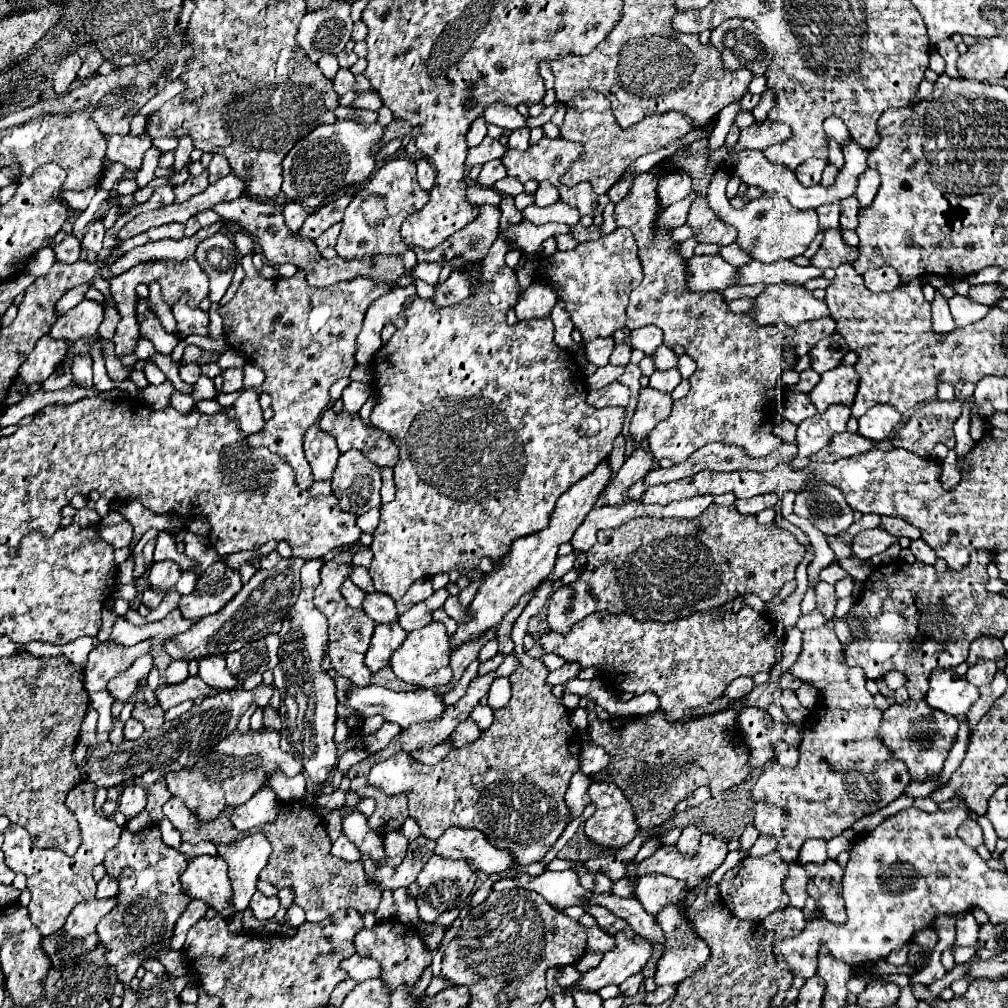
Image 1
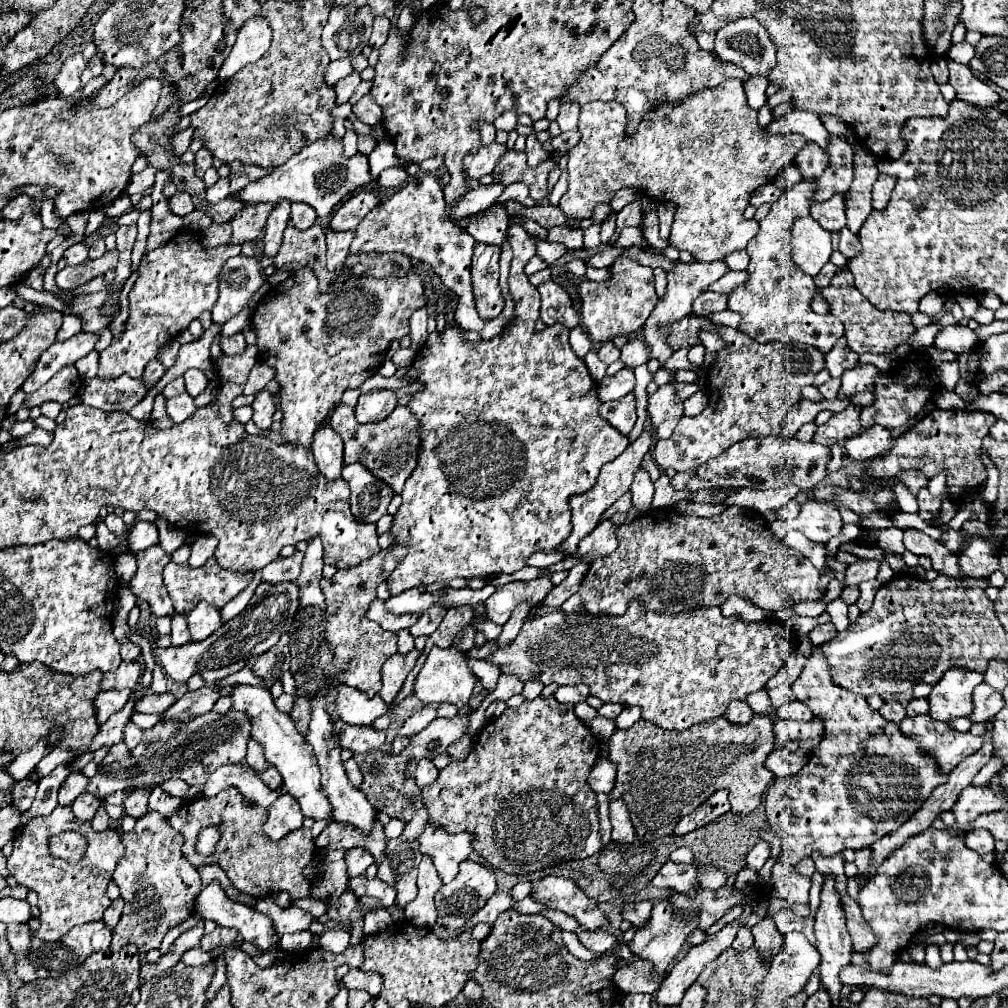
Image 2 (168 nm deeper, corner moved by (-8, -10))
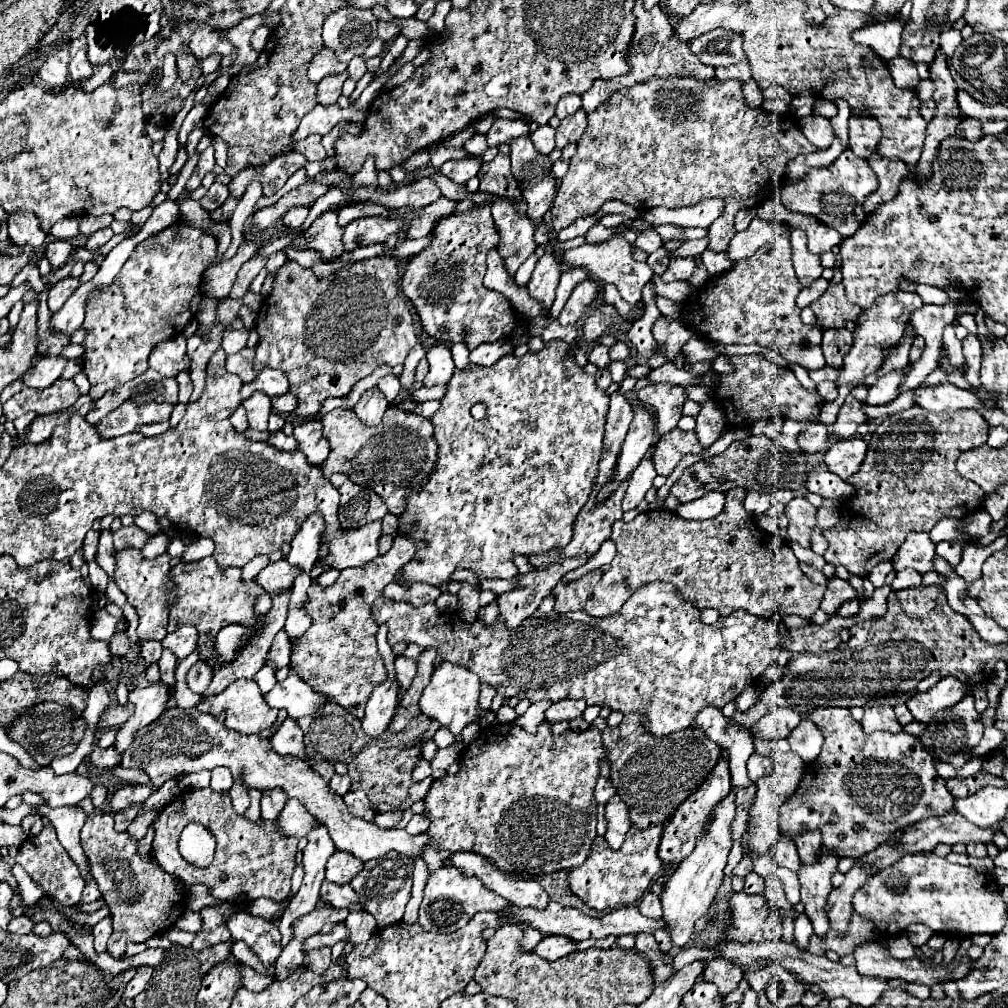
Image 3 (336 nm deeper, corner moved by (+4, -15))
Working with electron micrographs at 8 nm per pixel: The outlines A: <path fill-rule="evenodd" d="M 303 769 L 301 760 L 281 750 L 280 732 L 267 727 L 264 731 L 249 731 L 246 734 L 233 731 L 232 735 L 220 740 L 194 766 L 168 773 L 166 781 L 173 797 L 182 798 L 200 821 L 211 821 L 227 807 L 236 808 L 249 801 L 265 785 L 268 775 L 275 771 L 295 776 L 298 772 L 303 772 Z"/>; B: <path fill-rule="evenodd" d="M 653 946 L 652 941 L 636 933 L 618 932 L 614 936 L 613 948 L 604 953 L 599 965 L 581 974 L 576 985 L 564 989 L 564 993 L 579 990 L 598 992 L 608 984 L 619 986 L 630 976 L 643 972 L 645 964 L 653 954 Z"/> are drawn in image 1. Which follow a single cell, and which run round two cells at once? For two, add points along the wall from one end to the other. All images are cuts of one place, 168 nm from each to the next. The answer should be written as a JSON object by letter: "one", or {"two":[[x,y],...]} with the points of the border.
{"A":"one","B":"one"}

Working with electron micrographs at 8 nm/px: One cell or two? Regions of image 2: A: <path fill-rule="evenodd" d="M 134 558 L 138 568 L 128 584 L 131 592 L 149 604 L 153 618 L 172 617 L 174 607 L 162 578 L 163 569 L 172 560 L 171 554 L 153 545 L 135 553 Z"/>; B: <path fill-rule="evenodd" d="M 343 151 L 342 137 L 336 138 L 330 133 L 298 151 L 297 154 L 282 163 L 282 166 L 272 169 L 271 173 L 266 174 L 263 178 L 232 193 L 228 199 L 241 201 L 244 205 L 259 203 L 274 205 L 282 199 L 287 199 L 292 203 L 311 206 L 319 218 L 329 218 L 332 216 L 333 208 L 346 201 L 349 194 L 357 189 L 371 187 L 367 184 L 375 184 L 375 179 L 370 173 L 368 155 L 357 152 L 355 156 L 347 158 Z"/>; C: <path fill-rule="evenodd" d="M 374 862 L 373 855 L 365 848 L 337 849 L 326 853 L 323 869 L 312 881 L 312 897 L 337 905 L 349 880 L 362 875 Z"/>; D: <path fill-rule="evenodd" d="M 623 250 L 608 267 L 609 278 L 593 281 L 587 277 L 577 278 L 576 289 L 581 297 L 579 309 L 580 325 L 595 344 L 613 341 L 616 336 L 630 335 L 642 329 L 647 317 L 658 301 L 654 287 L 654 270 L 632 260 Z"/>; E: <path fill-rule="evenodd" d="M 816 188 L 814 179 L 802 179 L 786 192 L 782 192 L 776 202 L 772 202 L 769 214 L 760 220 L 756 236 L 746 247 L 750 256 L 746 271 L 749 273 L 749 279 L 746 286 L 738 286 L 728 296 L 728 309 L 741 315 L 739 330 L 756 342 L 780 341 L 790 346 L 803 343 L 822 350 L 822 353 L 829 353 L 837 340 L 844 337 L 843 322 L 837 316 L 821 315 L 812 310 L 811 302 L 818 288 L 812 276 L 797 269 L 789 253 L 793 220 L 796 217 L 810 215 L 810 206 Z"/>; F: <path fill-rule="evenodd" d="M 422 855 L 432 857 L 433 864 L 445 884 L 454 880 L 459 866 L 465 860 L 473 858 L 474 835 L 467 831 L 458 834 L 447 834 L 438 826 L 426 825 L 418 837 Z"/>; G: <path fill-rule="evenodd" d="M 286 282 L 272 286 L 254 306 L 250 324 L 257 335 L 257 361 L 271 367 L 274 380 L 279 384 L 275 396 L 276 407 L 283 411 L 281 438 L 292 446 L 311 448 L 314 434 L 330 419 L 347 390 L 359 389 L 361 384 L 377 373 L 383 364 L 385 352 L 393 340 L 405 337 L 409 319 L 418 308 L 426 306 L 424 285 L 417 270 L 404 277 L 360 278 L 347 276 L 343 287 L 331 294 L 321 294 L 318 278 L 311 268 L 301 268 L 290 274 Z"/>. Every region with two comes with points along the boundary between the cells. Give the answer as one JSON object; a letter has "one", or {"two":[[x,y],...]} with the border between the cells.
{"A":"one","B":"one","C":{"two":[[347,850],[343,857],[346,865],[346,874],[349,879]]},"D":"one","E":"one","F":"one","G":"one"}

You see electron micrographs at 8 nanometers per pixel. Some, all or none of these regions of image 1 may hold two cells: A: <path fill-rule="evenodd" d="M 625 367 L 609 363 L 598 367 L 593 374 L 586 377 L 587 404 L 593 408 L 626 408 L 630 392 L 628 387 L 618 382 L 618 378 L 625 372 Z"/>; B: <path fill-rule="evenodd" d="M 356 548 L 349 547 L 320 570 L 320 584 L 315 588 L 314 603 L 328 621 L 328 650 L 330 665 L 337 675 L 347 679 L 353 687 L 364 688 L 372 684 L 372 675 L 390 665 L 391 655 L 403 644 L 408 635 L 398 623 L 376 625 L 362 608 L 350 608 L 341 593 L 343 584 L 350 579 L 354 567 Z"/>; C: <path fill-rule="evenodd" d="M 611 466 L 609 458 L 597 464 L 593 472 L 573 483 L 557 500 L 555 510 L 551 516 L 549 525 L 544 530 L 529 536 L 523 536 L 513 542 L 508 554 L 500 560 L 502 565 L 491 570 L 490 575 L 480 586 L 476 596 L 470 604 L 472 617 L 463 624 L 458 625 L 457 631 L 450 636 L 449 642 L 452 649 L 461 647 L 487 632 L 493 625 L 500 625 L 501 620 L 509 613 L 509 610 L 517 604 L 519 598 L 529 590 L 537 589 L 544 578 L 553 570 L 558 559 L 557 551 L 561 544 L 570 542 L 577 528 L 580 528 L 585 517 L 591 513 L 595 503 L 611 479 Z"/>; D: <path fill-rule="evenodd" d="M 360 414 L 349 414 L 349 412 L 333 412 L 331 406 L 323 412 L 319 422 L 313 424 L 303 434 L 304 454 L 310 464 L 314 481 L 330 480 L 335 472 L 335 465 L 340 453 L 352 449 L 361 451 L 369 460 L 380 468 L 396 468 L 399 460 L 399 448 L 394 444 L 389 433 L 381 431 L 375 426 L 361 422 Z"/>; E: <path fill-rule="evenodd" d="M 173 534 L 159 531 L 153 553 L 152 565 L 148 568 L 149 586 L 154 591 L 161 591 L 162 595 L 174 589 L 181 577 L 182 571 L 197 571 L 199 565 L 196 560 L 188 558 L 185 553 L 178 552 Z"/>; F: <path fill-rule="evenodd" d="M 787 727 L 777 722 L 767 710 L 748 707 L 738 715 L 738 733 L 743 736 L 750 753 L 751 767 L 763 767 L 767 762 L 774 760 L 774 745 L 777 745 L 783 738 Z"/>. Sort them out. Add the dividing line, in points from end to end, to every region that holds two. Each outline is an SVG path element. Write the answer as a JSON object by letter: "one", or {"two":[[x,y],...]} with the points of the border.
{"A":{"two":[[617,381],[611,381],[603,387],[588,391]]},"B":{"two":[[375,624],[363,657],[364,664],[372,674]]},"C":"one","D":{"two":[[318,423],[336,442],[340,452]]},"E":{"two":[[154,563],[162,560],[171,560],[182,570]]},"F":"one"}

